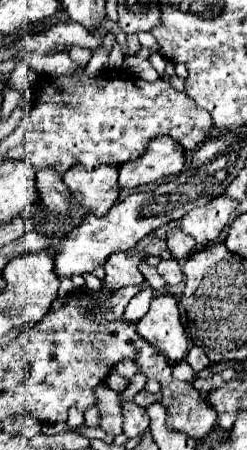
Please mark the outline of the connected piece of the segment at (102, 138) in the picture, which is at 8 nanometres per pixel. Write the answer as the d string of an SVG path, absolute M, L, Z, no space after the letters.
M69 47L71 59L78 65L77 73L69 77L51 77L39 75L35 86L30 86L25 93L25 100L20 107L28 107L28 98L33 98L29 119L29 129L25 133L25 155L23 161L31 163L33 167L53 165L57 173L65 173L73 165L83 165L85 169L93 169L101 163L125 163L131 159L137 159L141 153L145 153L147 143L157 135L169 135L175 139L185 151L193 151L199 145L203 145L207 139L213 137L213 121L209 111L197 109L195 103L191 103L191 97L185 95L185 91L173 89L165 79L157 79L153 83L147 83L143 79L121 79L121 77L94 77L85 75L85 69L91 51L81 47Z

